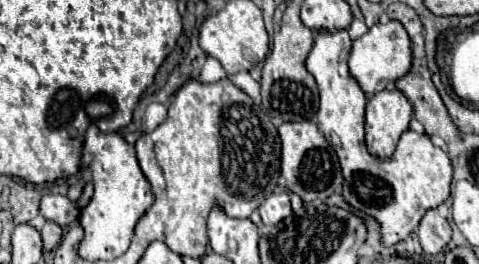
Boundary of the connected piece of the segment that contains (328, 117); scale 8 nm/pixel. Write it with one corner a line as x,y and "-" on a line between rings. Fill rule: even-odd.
317,30
313,48
307,56
307,70
319,86
321,104
317,110
319,130
339,156
343,168
343,198
359,212
381,224
385,246
407,238
429,208
437,208
449,198
451,162
447,154
437,154
437,146
427,134
415,130
403,132
397,150
389,160
373,158
365,144
365,104
367,96
351,76
347,60
351,54
351,38
347,30

